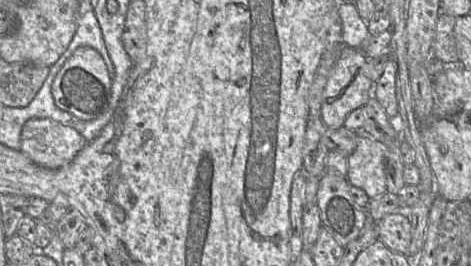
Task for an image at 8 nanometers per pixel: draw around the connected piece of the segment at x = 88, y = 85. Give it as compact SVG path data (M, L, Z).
M79 47L64 63L52 84L55 104L70 113L76 120L89 121L103 115L111 100L112 79L98 51L91 47Z

